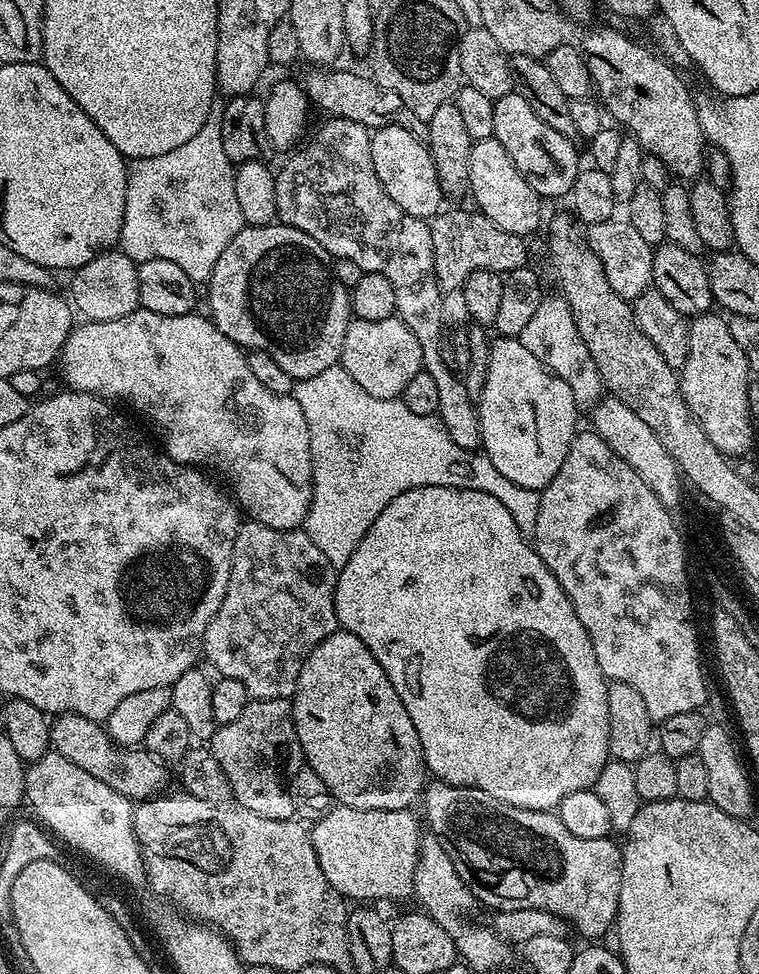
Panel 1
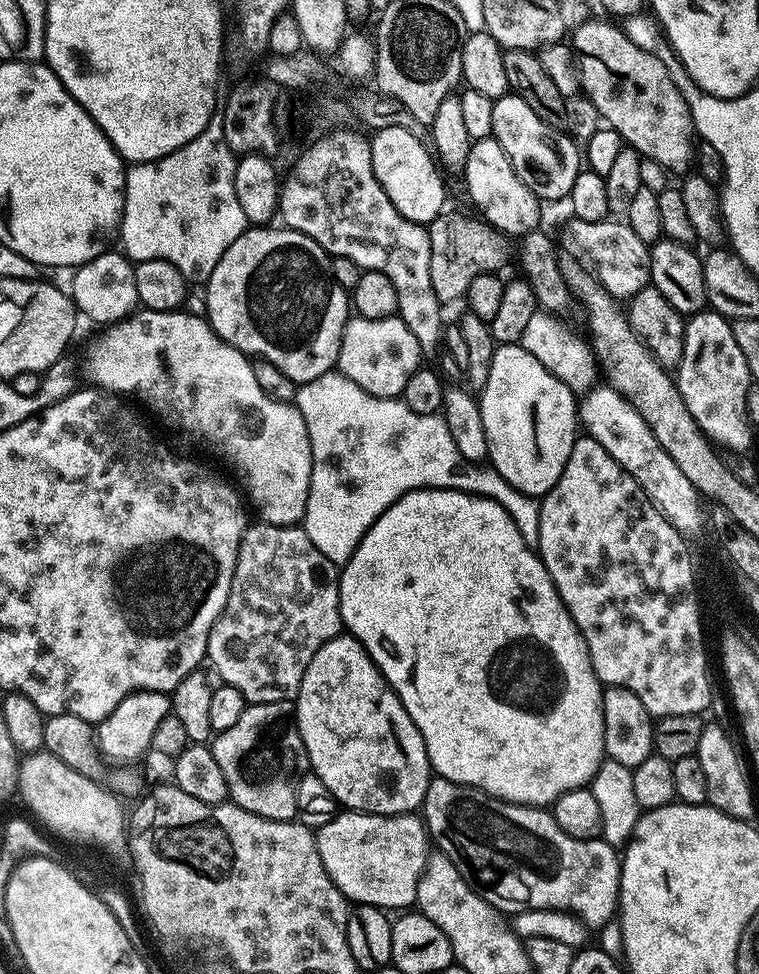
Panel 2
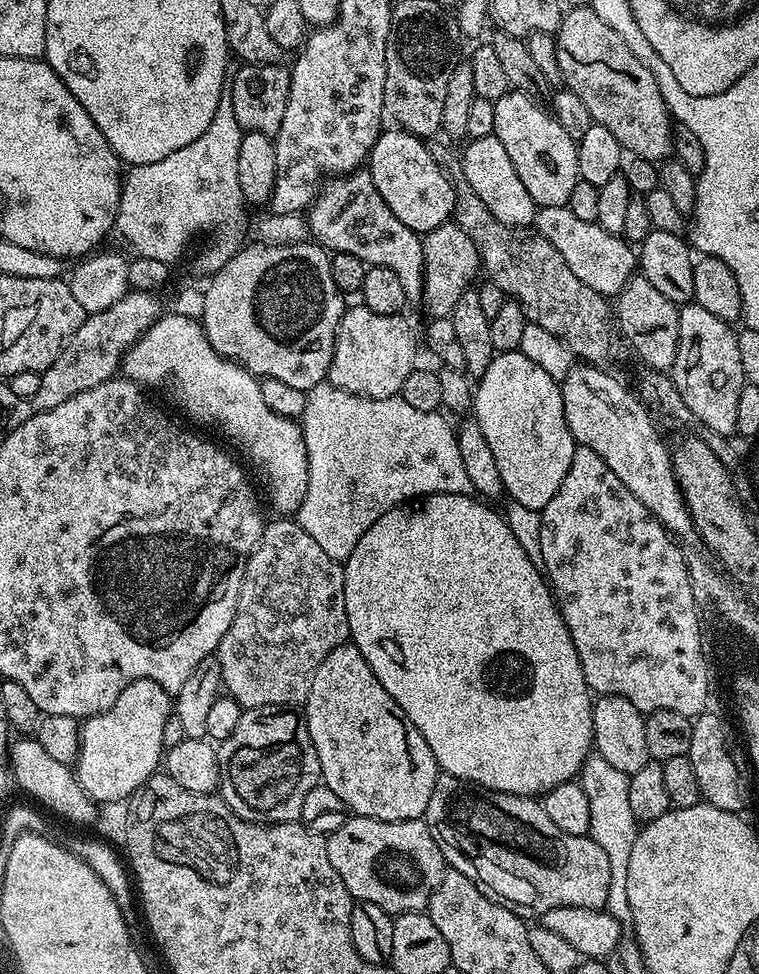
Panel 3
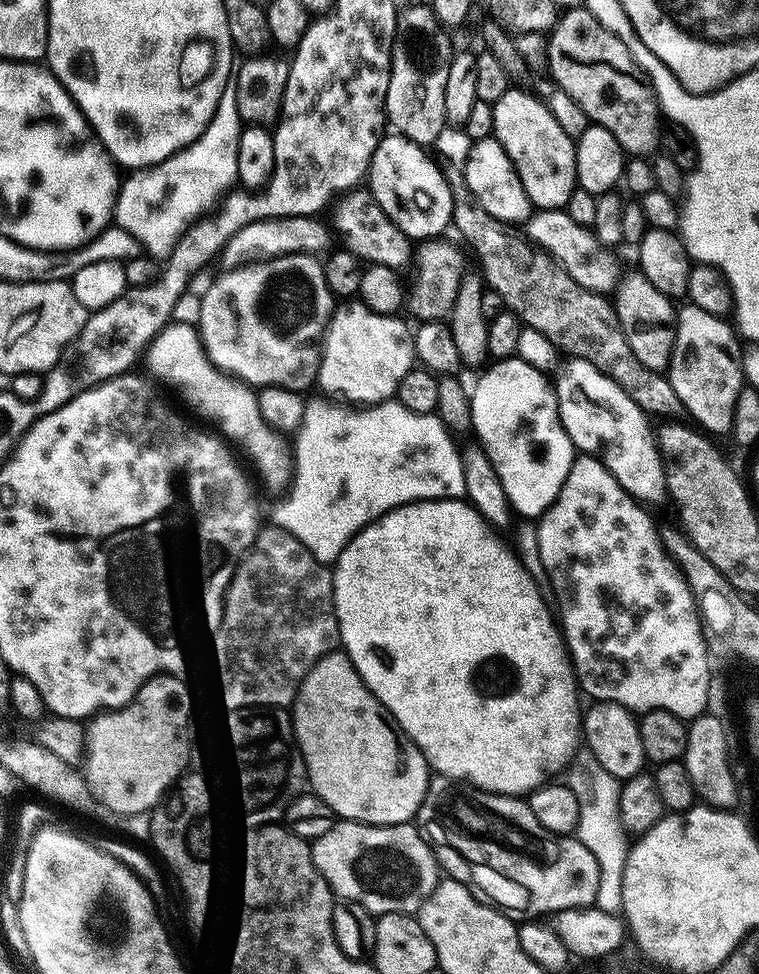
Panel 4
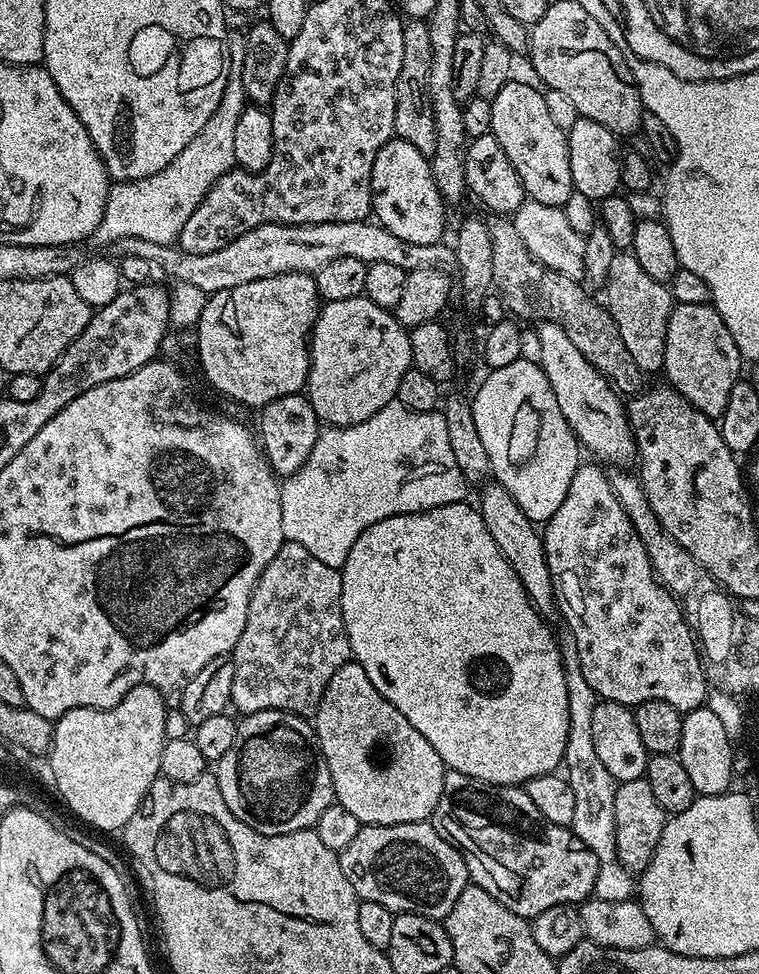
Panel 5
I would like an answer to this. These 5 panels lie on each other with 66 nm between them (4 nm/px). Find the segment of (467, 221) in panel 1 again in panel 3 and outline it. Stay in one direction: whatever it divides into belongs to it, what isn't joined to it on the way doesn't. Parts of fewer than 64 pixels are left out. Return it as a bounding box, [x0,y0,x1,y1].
[422,222,481,317]

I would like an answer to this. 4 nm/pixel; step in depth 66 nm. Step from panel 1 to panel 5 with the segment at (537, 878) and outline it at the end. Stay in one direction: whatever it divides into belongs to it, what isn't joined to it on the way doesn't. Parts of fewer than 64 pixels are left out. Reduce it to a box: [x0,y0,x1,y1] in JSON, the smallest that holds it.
[430,771,599,918]

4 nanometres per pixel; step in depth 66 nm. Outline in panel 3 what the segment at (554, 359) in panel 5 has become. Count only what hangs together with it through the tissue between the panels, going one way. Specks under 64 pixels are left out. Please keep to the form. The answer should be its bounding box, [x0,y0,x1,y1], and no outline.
[561,365,696,540]

